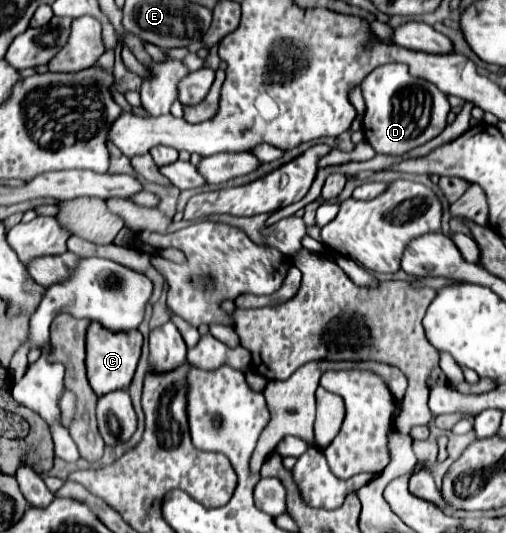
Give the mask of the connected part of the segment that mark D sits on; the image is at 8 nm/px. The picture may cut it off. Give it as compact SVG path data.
M403 63L377 67L377 71L371 71L371 75L363 79L361 89L367 103L363 133L377 153L407 153L409 149L437 137L447 125L447 115L451 111L447 95L441 93L433 83L421 77L413 77L409 73L409 67L405 67Z

